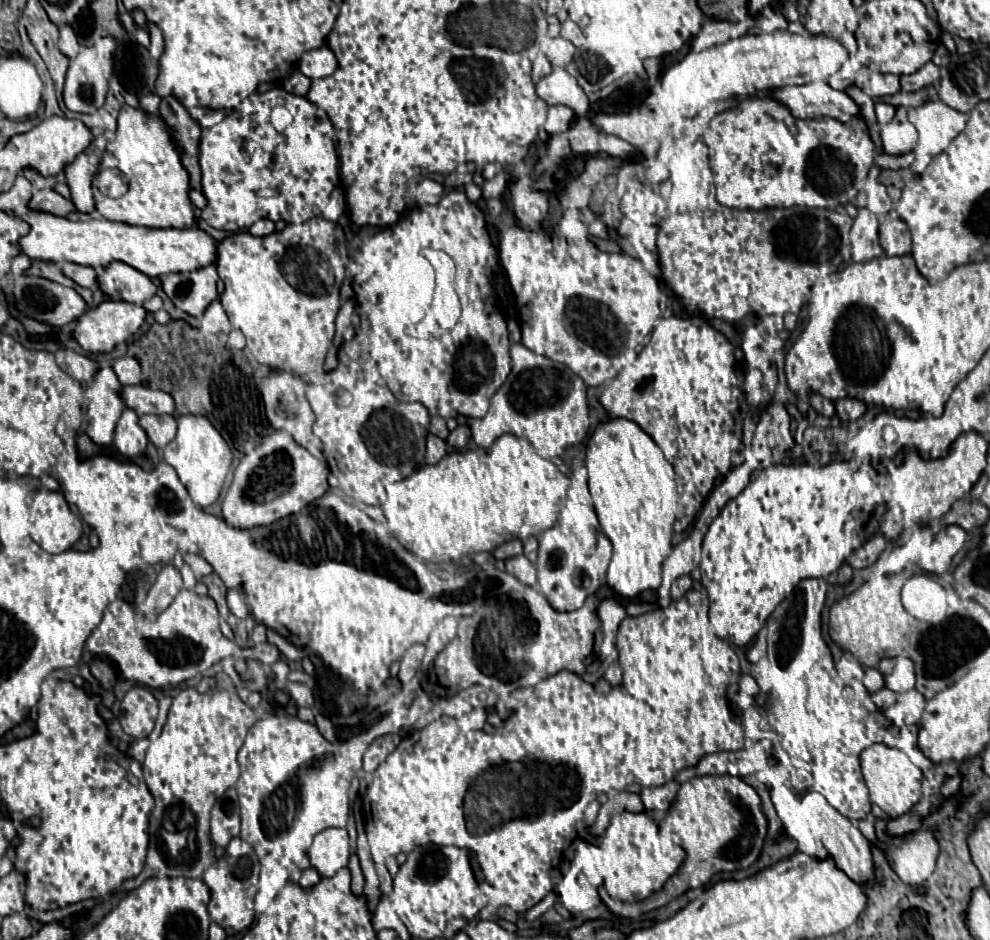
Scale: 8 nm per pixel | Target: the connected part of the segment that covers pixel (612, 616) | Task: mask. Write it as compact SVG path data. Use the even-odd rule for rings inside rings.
M612 598L602 600L600 606L598 606L598 618L600 618L604 634L606 636L614 636L618 626L620 626L620 622L626 618L624 604L618 602L618 600L612 600Z

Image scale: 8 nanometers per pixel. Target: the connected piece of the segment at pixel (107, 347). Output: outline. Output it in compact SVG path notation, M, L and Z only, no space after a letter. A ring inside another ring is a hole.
M104 300L102 304L98 304L96 308L86 310L80 318L78 324L74 328L74 338L78 340L78 344L86 350L86 352L110 352L114 346L126 342L130 336L134 336L138 332L138 328L144 324L146 320L146 310L138 304L130 304L124 300Z

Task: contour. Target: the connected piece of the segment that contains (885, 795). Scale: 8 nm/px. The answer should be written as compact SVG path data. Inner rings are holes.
M872 744L860 754L860 766L870 790L870 800L878 804L888 816L896 818L912 810L922 798L922 770L910 762L910 758L898 750L896 746L888 744Z

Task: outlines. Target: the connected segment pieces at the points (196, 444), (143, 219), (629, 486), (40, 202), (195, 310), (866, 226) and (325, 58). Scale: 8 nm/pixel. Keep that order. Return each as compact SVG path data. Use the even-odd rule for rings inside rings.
M186 414L178 418L176 438L164 448L164 462L168 462L176 470L180 482L186 486L192 500L200 508L206 508L218 500L224 478L232 464L232 452L208 418Z
M126 106L124 120L120 116L116 138L108 142L104 158L93 180L93 189L96 190L99 203L99 211L106 220L112 222L124 222L132 226L146 226L146 228L190 228L196 220L196 208L188 196L190 192L190 174L182 166L182 148L176 144L170 128L160 116L134 110Z
M612 418L596 426L592 438L586 443L583 463L580 474L574 473L574 476L586 482L594 510L600 520L600 528L614 546L606 576L608 584L626 600L634 598L644 590L658 588L662 580L662 562L672 552L672 524L676 520L678 508L674 468L664 458L664 454L658 452L658 446L654 444L652 436L642 432L638 424L626 418Z
M50 188L34 192L34 196L30 200L30 208L44 210L44 212L50 212L50 214L56 214L56 216L68 216L70 212L76 210L72 202L68 202L56 190L50 190Z
M208 264L194 272L166 274L162 276L162 288L166 296L186 314L200 318L206 306L218 298L218 274L216 266Z
M866 208L858 210L858 216L854 218L854 224L852 224L850 240L852 240L854 262L868 262L884 254L878 242L878 218Z
M322 46L322 48L306 52L300 58L298 68L308 78L326 78L326 76L334 74L334 70L338 68L338 60L336 60L334 52L328 46Z

